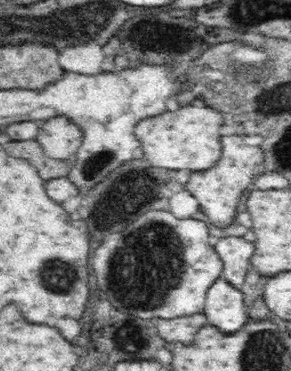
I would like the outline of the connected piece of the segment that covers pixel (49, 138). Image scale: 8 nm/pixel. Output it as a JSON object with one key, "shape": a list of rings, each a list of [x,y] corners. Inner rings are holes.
{"shape":[[[58,116],[43,122],[35,140],[43,146],[47,157],[68,161],[74,159],[82,146],[84,131],[69,118]]]}

